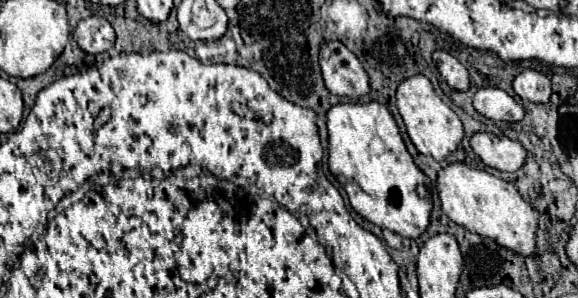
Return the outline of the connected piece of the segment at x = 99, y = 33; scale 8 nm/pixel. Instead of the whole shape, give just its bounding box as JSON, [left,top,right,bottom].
[74,16,116,54]

